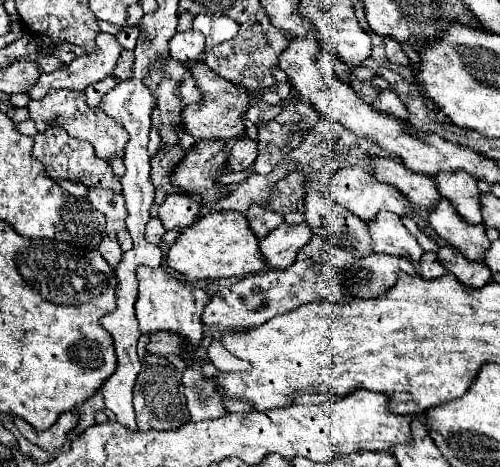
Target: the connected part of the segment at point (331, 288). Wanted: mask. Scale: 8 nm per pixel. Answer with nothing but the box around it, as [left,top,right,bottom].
[202,181,372,371]

